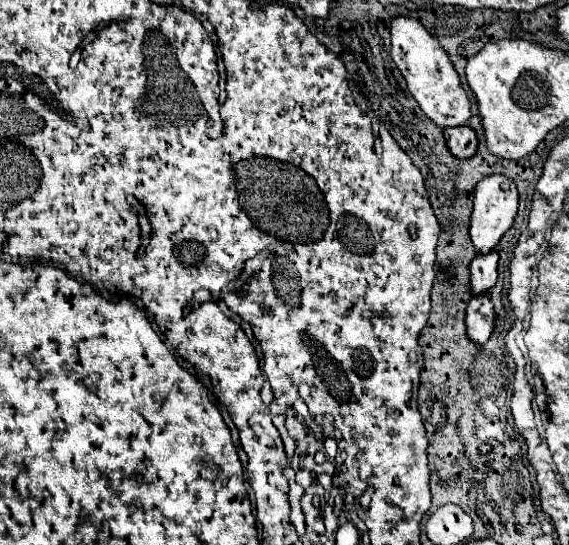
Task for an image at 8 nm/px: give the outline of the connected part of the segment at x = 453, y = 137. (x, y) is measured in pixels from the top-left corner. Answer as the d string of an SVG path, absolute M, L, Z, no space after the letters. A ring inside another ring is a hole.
M470 126L446 128L444 136L446 136L446 144L448 144L450 152L456 158L470 158L478 150L478 136L476 136L474 128L470 128Z

